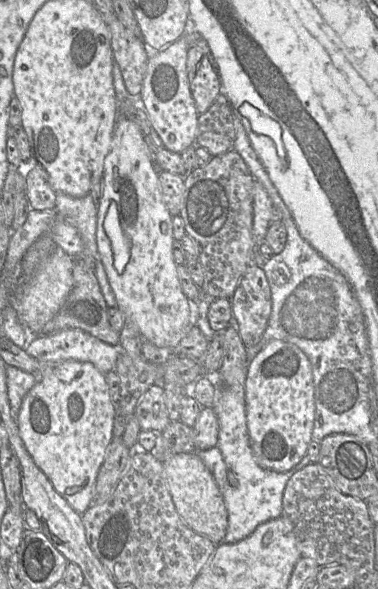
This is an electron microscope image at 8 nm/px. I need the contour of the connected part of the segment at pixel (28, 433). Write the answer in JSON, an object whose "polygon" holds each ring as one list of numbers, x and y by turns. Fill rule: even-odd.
{"polygon":[[67,360,55,362,54,364,40,364,40,375,42,376,42,379,38,381,25,395,20,411,16,416,19,434,34,463,47,476,54,489,70,504,70,506,76,512,83,515,92,504,93,489,97,475,104,462,108,446,113,439,115,411,110,398,109,387,106,382,105,374,100,372,92,363,89,362]]}

